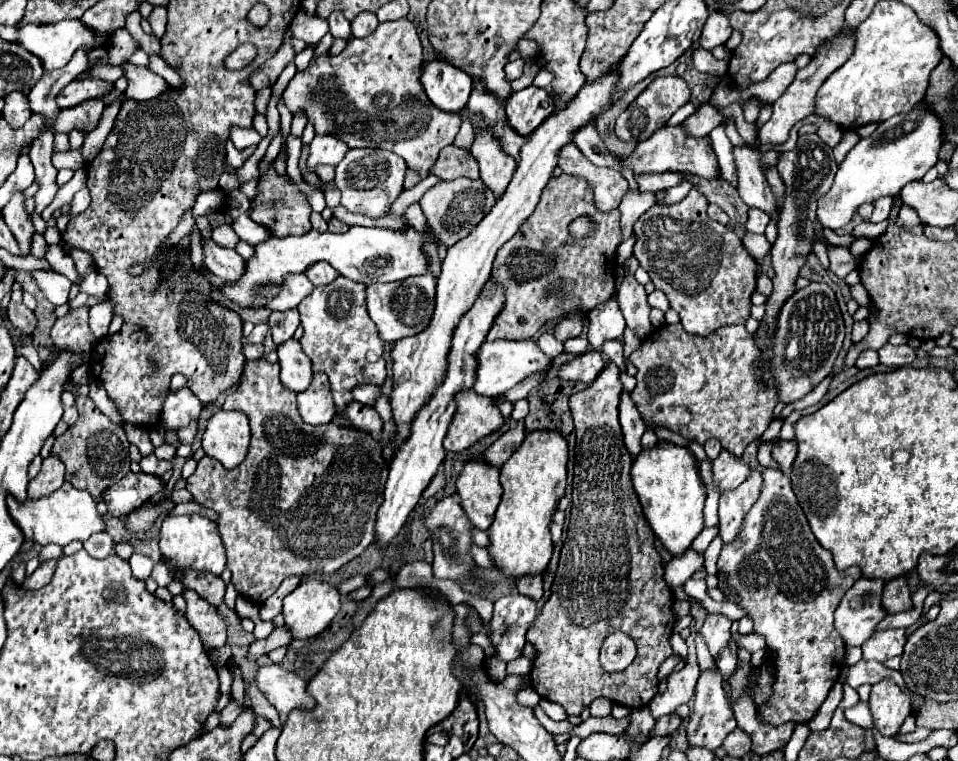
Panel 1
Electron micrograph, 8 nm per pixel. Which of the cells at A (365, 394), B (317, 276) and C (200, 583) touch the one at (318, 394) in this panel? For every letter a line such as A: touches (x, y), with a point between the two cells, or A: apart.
A: apart
B: apart
C: apart

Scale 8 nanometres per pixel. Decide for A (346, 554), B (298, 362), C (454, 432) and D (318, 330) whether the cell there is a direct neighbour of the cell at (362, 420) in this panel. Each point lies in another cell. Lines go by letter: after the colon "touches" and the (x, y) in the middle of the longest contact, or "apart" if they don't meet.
A: touches (366, 433)
B: apart
C: apart
D: touches (344, 416)

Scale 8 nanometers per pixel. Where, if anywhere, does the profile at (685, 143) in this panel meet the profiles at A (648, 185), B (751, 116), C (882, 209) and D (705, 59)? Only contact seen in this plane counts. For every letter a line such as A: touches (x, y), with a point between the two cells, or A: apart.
A: touches (660, 172)
B: apart
C: apart
D: apart

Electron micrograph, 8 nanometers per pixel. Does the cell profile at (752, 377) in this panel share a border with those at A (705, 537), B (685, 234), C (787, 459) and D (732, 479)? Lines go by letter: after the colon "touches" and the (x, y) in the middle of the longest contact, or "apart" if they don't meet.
A: apart
B: touches (710, 332)
C: apart
D: touches (731, 453)

